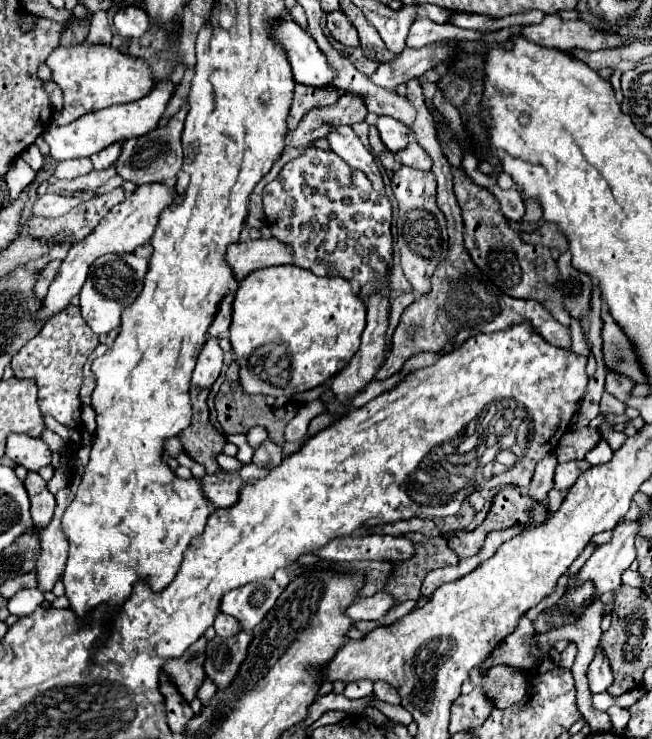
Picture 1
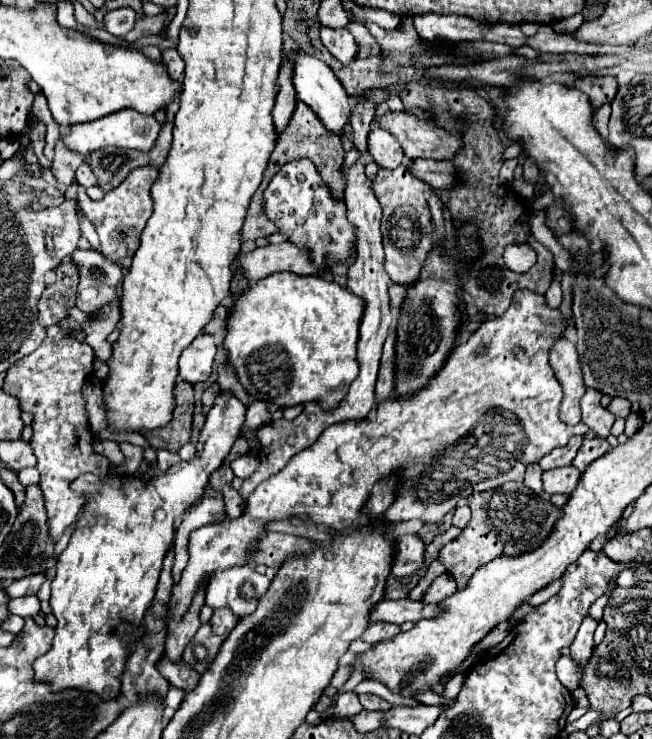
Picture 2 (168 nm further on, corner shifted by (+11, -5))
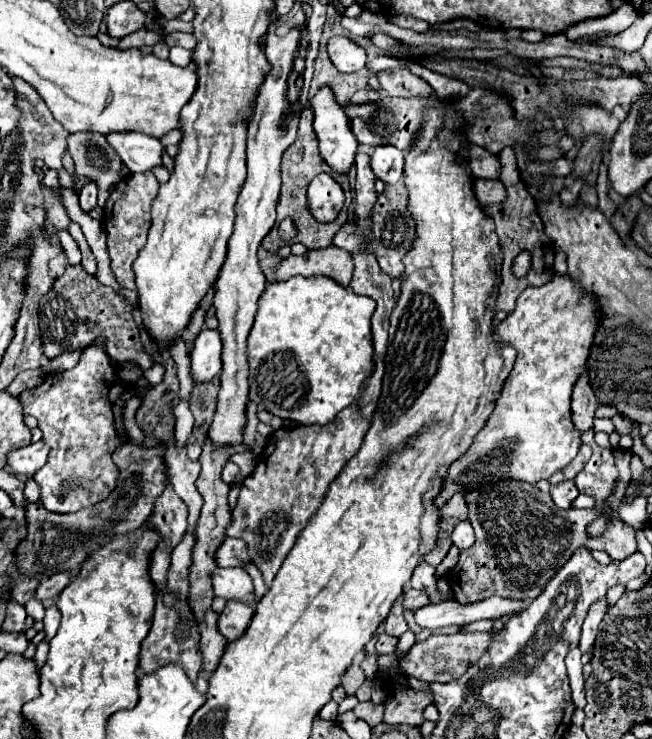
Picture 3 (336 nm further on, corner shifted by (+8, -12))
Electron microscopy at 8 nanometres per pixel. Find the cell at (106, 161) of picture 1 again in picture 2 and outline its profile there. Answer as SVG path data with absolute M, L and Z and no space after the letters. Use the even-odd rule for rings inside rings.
M84 161L80 167L78 167L78 171L76 171L76 181L78 181L78 185L82 185L82 187L92 187L92 185L96 185L96 175L92 173L92 167L90 167L90 163L88 161Z

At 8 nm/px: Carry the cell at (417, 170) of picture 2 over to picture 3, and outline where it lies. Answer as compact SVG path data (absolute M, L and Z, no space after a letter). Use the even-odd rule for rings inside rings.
M475 180L475 194L481 204L497 204L507 198L507 190L501 180Z

